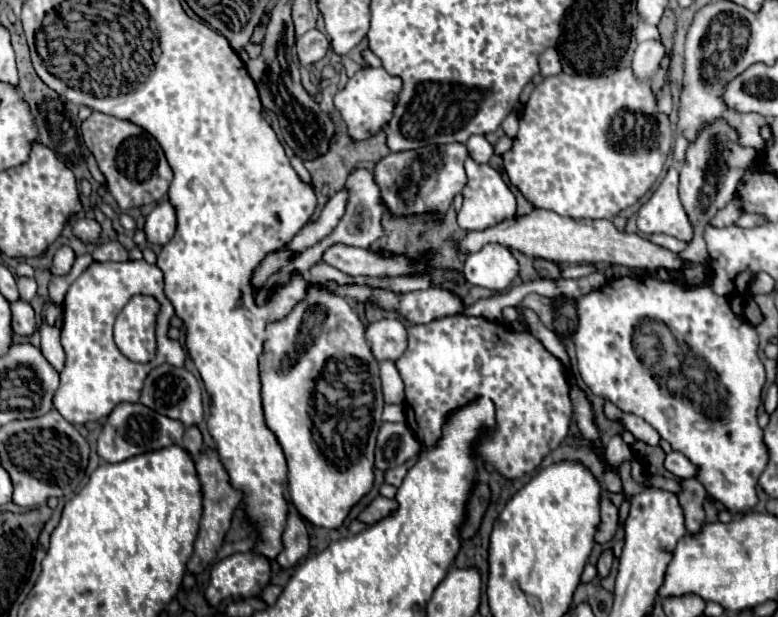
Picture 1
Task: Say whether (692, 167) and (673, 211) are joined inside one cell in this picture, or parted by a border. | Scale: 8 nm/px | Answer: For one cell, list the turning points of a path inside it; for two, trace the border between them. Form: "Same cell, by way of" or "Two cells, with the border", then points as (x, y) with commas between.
Two cells, with the border (678, 167), (679, 196), (688, 217), (695, 225), (692, 242), (684, 245)

